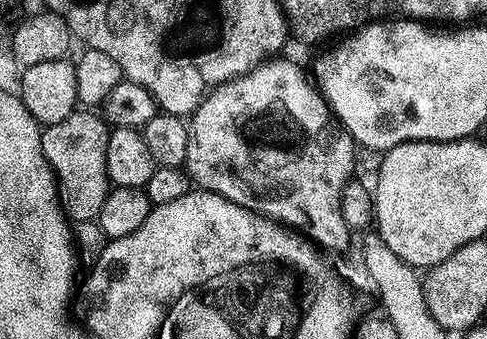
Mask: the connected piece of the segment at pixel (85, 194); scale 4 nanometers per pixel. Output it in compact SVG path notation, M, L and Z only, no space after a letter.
M76 108L65 120L42 127L41 148L59 180L59 200L72 223L98 219L101 204L112 189L107 179L105 152L109 148L111 130L108 123L98 113L87 108Z

